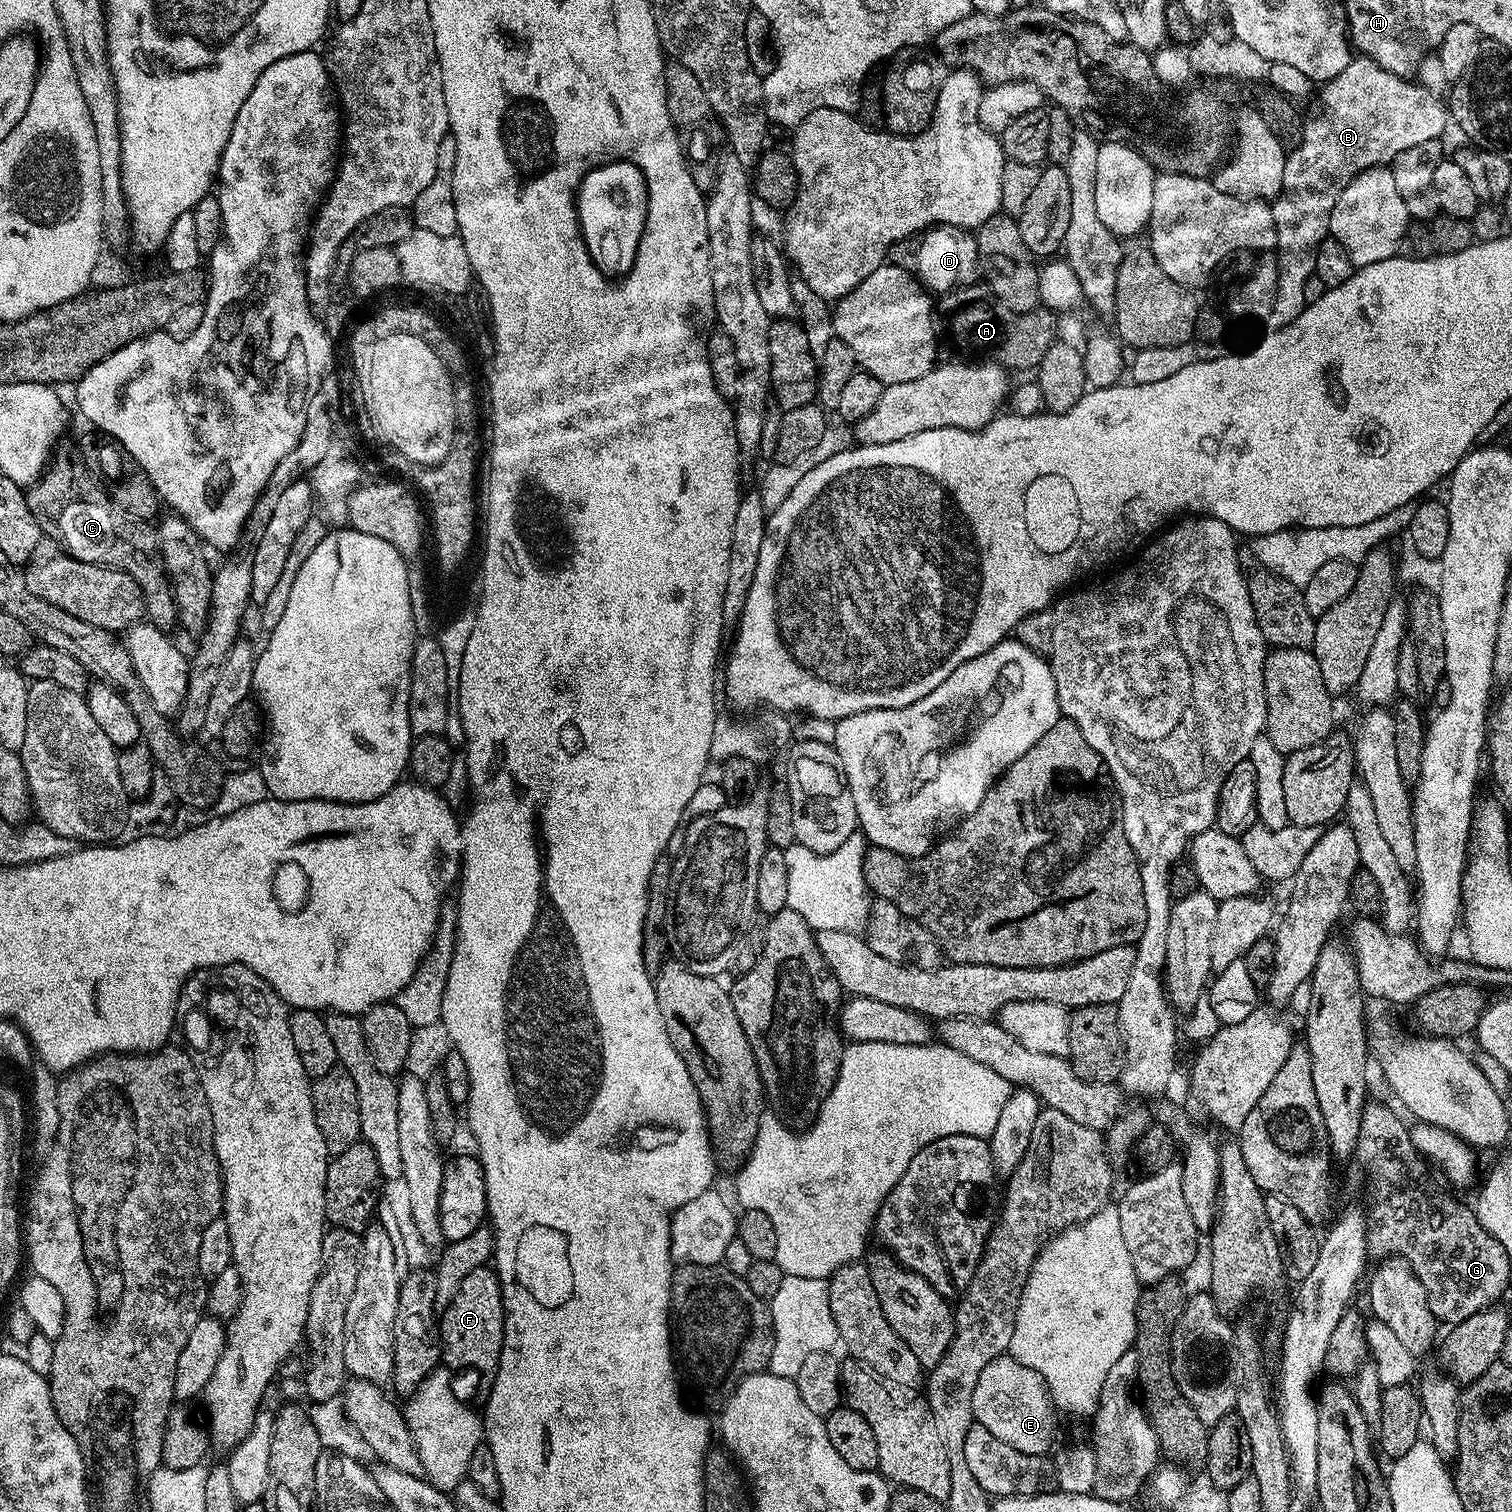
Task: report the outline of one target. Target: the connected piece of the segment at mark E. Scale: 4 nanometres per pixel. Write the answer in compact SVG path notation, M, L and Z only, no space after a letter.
M1010 1354L999 1356L982 1370L971 1398L971 1408L972 1417L978 1424L984 1426L994 1437L1001 1438L1008 1446L1013 1446L1014 1450L1035 1456L1047 1455L1051 1451L1049 1448L1056 1436L1058 1410L1049 1394L1049 1387L1042 1374L1022 1365Z

